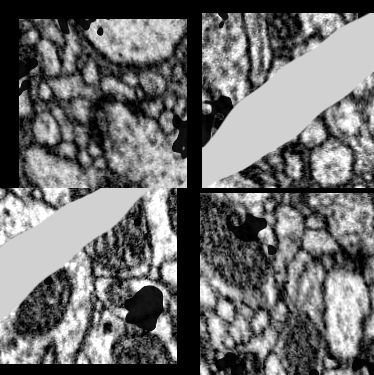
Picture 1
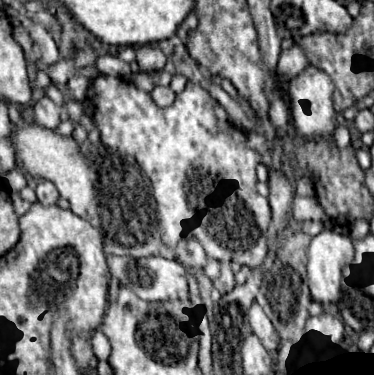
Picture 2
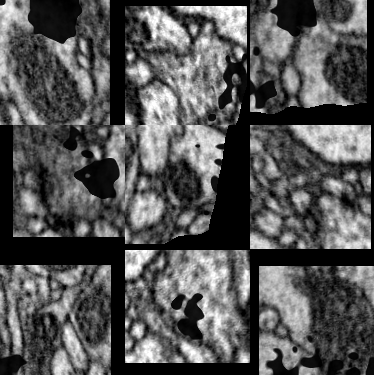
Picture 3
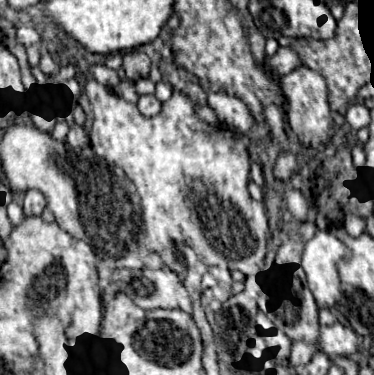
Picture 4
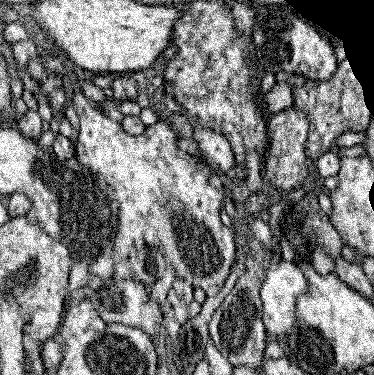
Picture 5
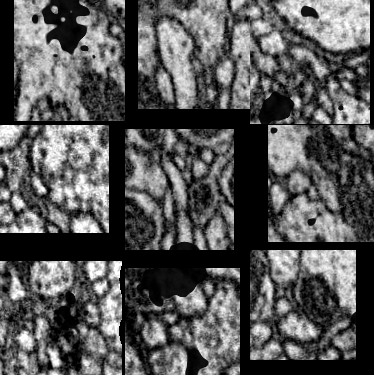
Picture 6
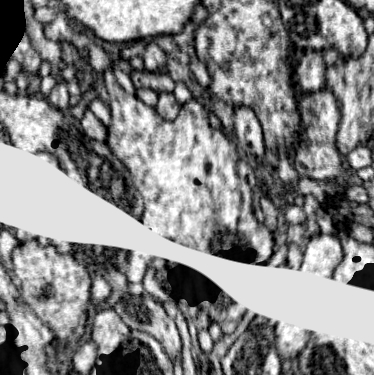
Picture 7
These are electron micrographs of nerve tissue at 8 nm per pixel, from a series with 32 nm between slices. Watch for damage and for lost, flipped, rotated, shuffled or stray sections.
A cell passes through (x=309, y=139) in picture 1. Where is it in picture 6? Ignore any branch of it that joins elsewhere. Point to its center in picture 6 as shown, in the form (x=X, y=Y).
(x=156, y=334)

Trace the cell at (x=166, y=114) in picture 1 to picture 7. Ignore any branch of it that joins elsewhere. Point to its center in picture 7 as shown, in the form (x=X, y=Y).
(x=167, y=108)

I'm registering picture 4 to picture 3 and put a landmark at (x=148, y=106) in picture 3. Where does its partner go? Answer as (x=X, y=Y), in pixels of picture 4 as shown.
(x=292, y=94)

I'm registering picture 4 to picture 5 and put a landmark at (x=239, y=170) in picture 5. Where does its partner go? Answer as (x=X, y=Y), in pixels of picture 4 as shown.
(x=261, y=130)

